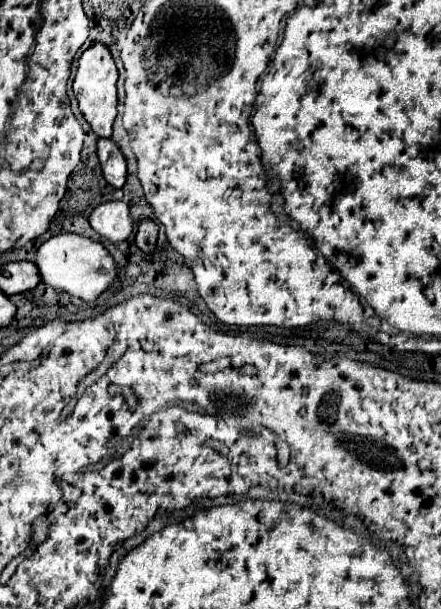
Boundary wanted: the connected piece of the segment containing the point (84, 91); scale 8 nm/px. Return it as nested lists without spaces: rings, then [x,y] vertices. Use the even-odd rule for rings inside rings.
[[[103,43],[91,45],[81,57],[79,57],[79,69],[73,81],[73,91],[79,101],[79,111],[83,113],[85,121],[91,125],[95,135],[99,137],[111,137],[111,127],[117,117],[117,67],[111,57],[111,51]]]

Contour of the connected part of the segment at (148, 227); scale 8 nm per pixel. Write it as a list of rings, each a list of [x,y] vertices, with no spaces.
[[[141,219],[137,233],[135,233],[135,243],[141,251],[153,251],[157,241],[157,225],[151,219]]]

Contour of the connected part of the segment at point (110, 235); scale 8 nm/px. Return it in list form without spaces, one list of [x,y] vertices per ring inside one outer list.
[[[123,201],[99,203],[89,215],[89,223],[103,239],[111,243],[121,243],[131,233],[129,205]]]

